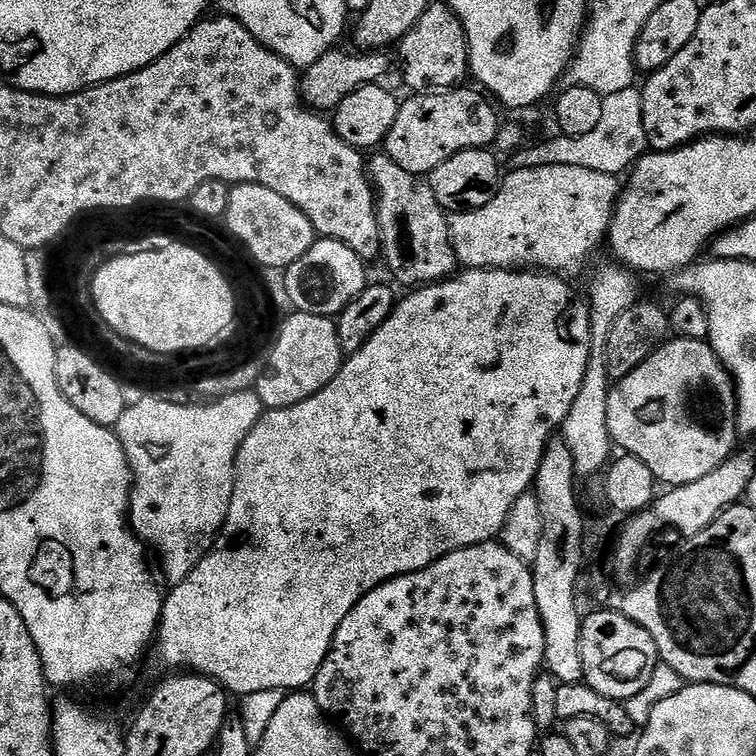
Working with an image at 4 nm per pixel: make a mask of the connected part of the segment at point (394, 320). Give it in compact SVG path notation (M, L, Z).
M470 268L453 275L440 283L428 284L409 291L408 297L401 299L397 303L395 310L382 322L382 326L352 356L344 361L344 367L318 394L314 394L306 402L298 402L289 408L274 408L265 411L261 415L260 421L250 430L250 434L242 442L240 452L236 455L236 481L234 482L234 494L230 502L228 520L224 524L224 529L216 537L216 543L212 545L212 551L207 552L198 562L198 566L186 577L182 583L175 585L164 598L164 612L160 616L160 626L158 629L158 645L160 644L160 656L169 664L172 670L191 670L201 676L209 676L211 680L216 680L233 697L243 698L250 694L258 694L262 690L304 690L315 681L318 670L322 662L328 657L328 651L332 649L332 639L336 636L338 626L342 626L342 618L354 610L354 606L370 590L382 586L387 580L393 580L396 576L405 576L411 572L422 570L434 562L438 562L446 554L454 550L462 550L470 546L478 546L495 541L501 535L507 516L511 508L523 495L530 492L536 483L538 466L542 462L544 452L552 443L554 437L563 429L566 414L570 414L570 406L574 406L574 398L578 398L578 390L582 390L582 382L586 378L588 363L592 357L592 309L589 301L584 300L567 284L565 277L560 274L553 274L547 270L509 270L506 268Z

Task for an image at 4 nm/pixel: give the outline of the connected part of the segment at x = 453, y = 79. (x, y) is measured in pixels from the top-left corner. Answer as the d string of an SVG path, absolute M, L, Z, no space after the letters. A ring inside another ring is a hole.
M446 2L426 6L422 18L418 18L418 22L414 22L412 29L400 39L398 51L409 93L446 92L461 87L469 79L470 54L464 27Z

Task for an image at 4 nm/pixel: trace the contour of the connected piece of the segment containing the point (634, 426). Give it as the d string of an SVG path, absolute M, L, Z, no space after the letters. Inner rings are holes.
M672 338L661 344L660 349L654 354L650 354L650 358L646 358L646 362L642 362L642 366L638 366L638 370L634 370L634 374L626 374L626 378L613 383L612 390L608 393L606 422L610 426L612 443L621 453L646 462L646 466L650 466L650 474L654 474L654 478L661 485L666 484L664 486L671 486L672 488L684 487L692 482L698 482L700 478L706 478L708 474L714 474L714 470L721 468L737 451L736 384L732 380L732 375L724 369L724 363L714 354L711 344L703 340Z

